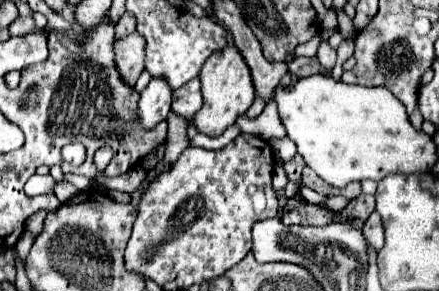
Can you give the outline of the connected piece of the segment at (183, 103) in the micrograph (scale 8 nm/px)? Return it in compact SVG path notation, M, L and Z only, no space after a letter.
M198 77L190 79L190 83L182 85L180 89L176 89L172 93L172 113L186 119L188 141L196 135L196 129L194 129L194 125L190 125L190 119L194 117L194 111L198 111L200 105L202 105L202 93L200 93L200 79Z

